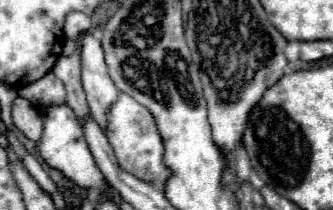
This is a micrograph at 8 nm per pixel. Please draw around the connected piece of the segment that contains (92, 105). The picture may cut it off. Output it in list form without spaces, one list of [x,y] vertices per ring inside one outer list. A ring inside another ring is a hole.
[[[85,32],[65,40],[63,56],[71,56],[75,50],[79,50],[79,56],[81,56],[81,82],[87,92],[89,110],[93,118],[99,122],[99,126],[105,128],[105,122],[107,122],[105,112],[117,100],[119,90],[107,74],[101,42],[93,34]]]

